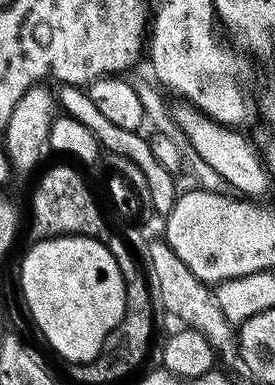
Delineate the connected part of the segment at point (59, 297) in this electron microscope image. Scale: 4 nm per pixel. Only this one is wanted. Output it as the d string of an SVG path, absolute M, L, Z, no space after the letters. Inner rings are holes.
M85 236L38 240L31 247L20 264L20 288L33 322L69 365L90 362L102 350L110 330L118 326L126 306L118 262L106 246Z

